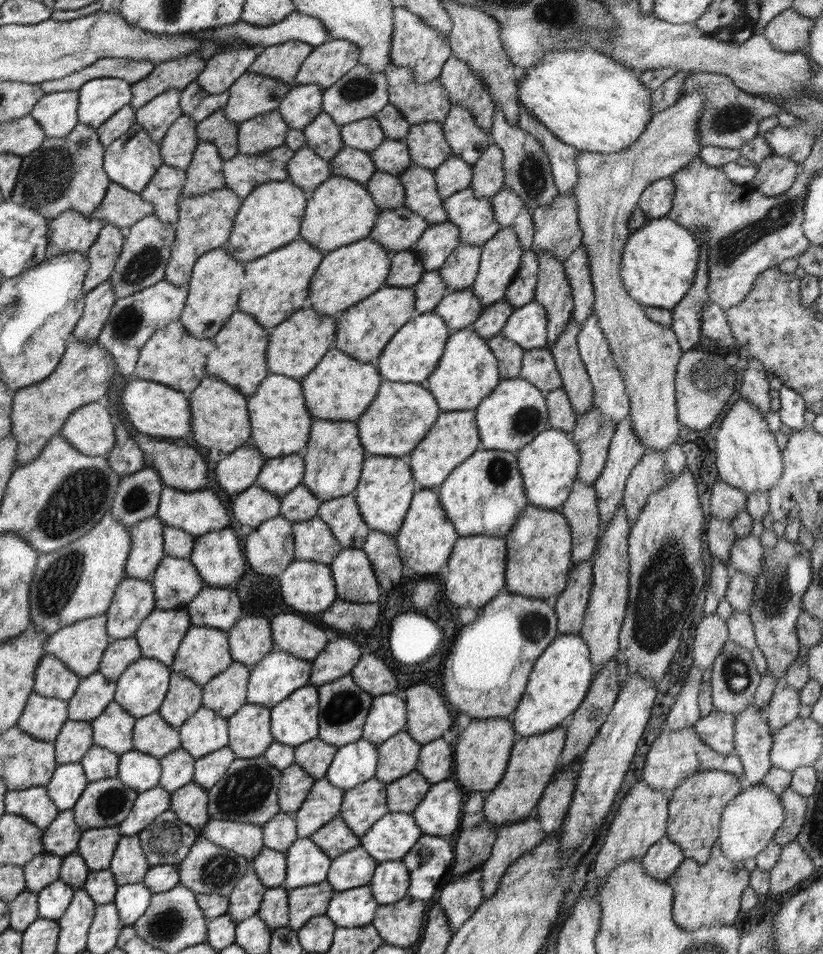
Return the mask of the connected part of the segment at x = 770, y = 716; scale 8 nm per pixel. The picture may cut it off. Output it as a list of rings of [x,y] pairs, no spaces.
[[[781,684],[767,704],[765,719],[772,732],[792,722],[800,710],[799,693]]]

